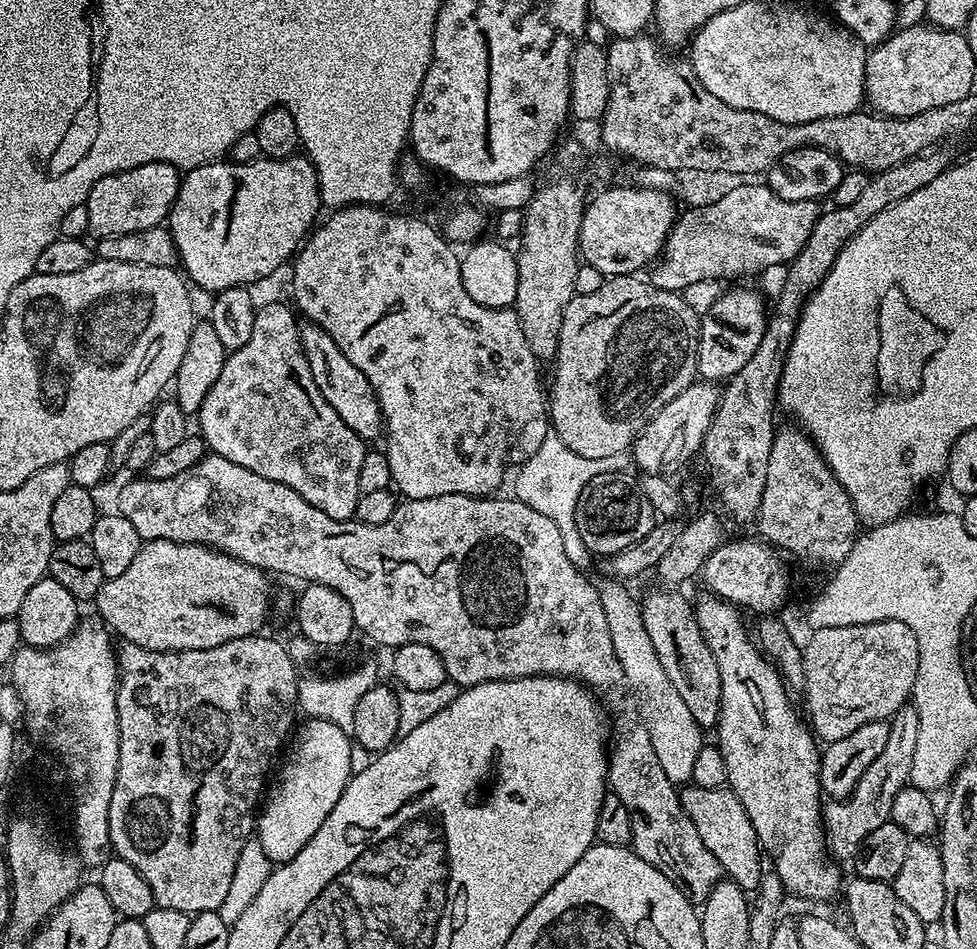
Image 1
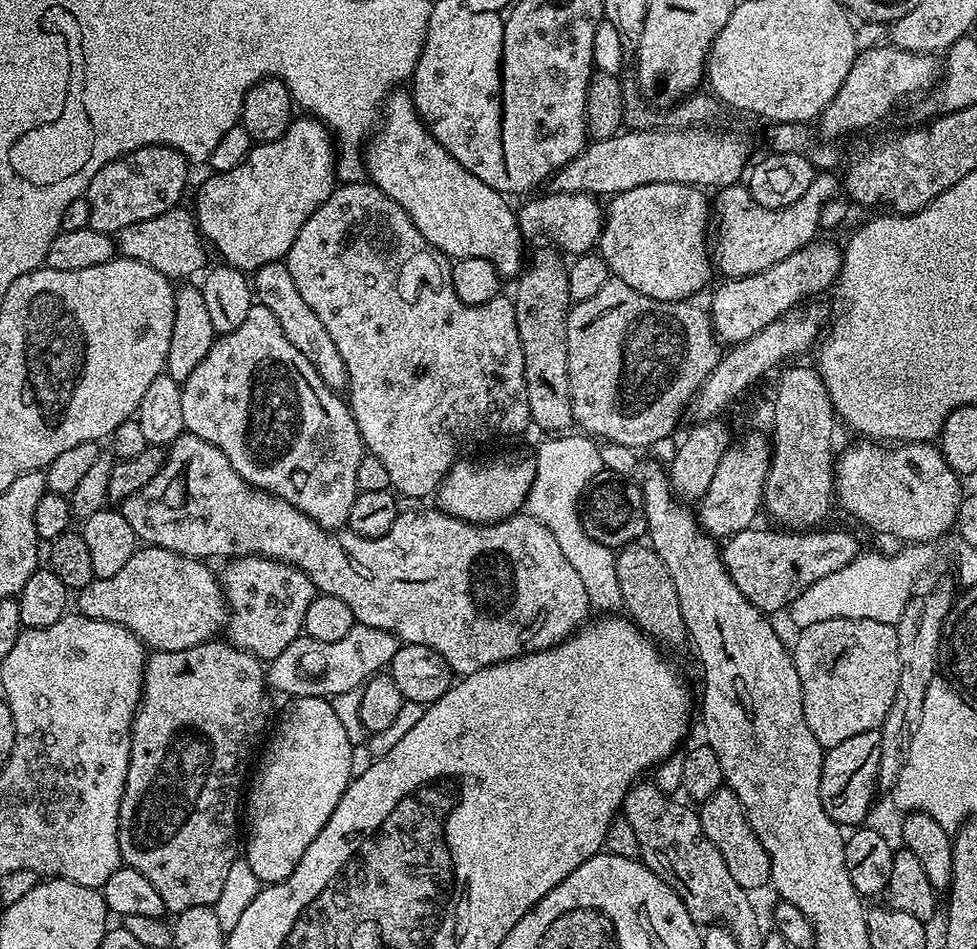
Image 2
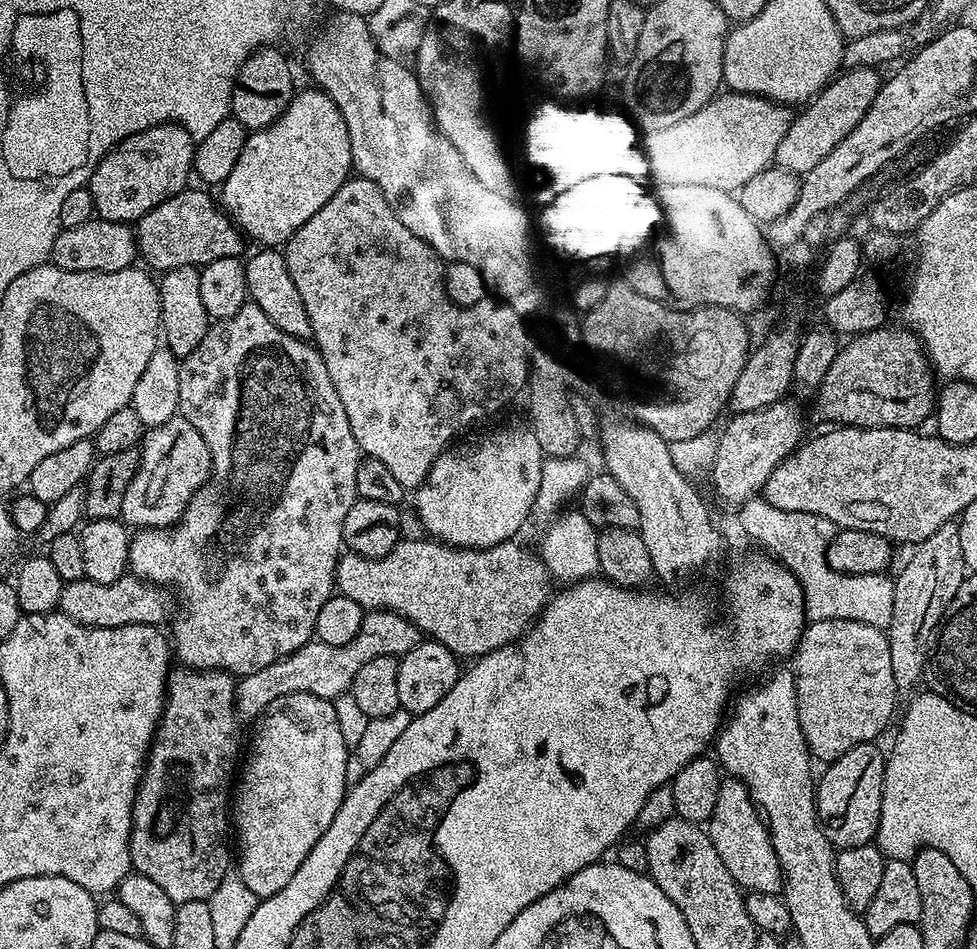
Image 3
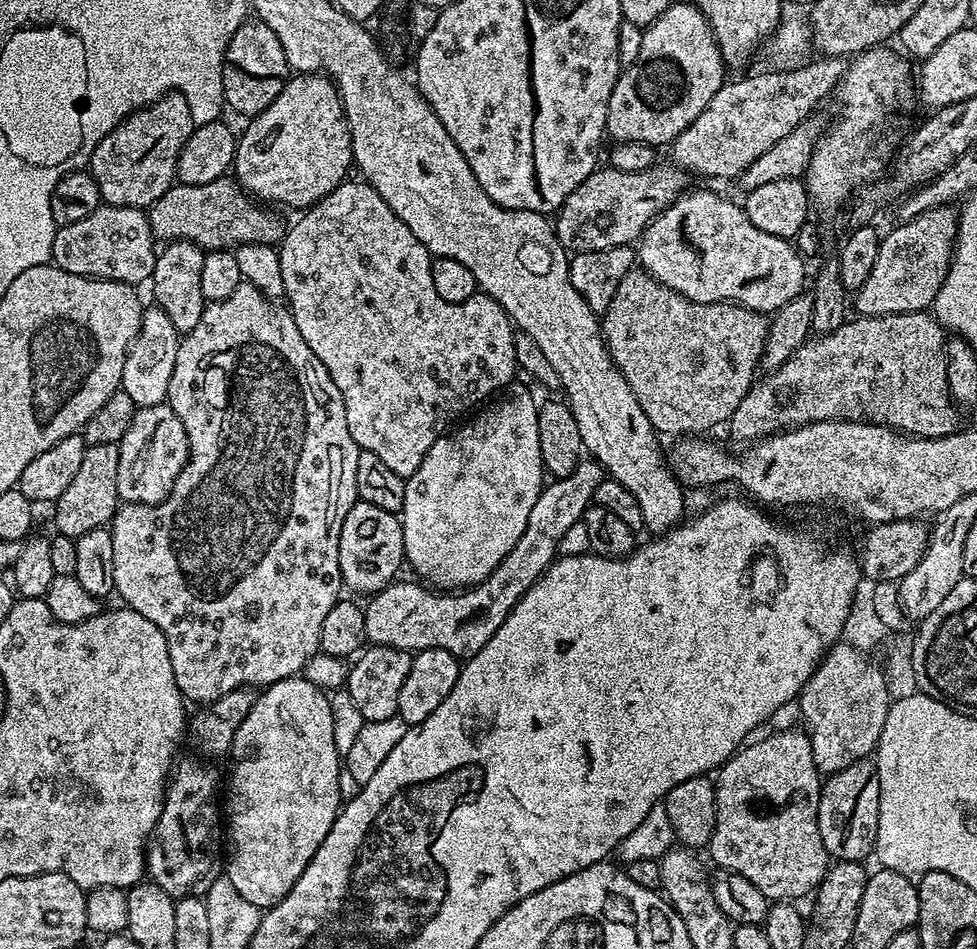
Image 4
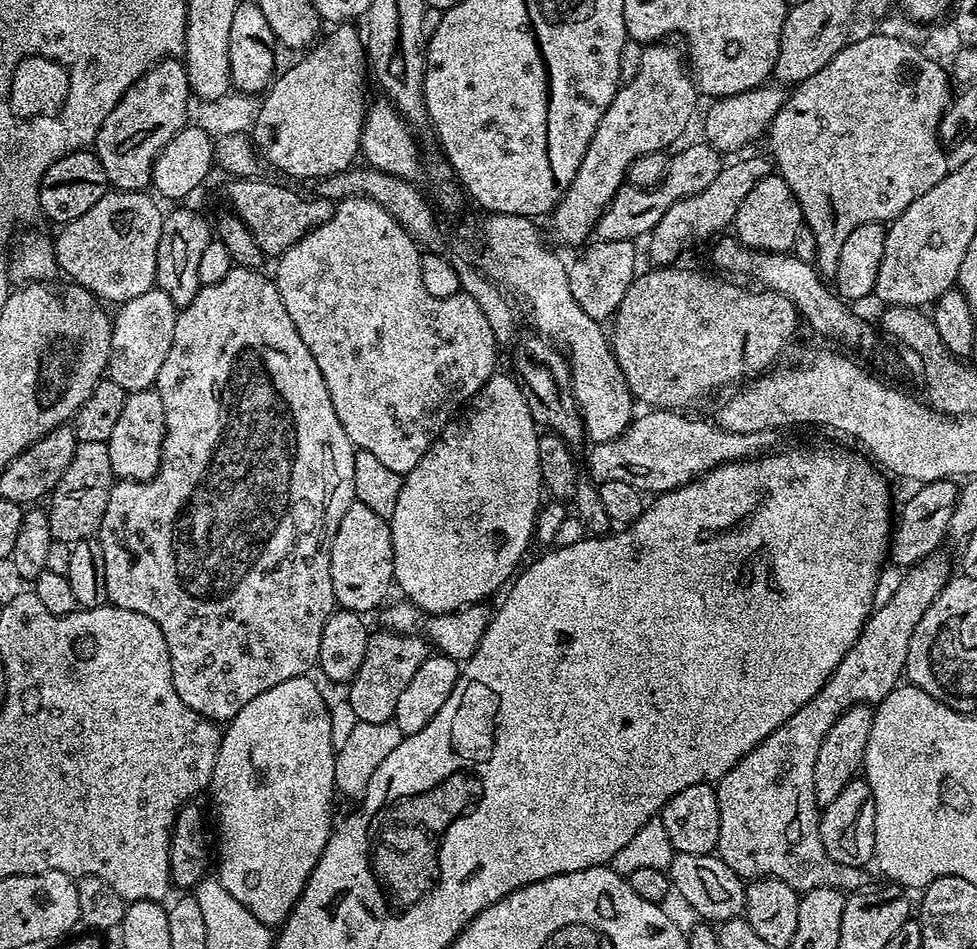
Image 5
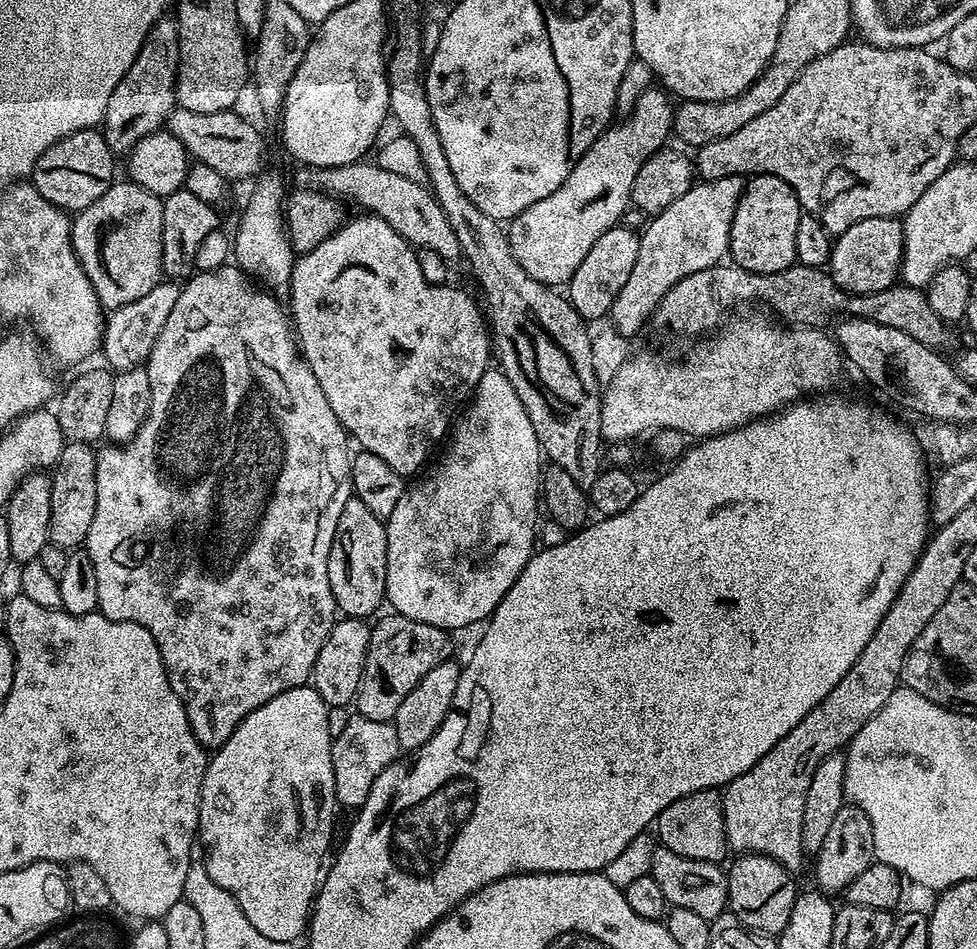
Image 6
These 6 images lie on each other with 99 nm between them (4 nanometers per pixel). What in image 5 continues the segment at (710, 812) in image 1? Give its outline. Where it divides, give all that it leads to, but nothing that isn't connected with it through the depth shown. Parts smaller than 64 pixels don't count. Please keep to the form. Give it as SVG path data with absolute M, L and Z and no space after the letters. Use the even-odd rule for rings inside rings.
M941 554L928 556L920 564L907 569L900 580L900 585L892 592L888 604L875 609L864 623L859 638L850 646L846 658L838 662L834 674L822 686L818 694L798 714L786 718L774 734L770 734L750 754L746 754L715 785L718 798L718 842L716 852L730 870L734 870L742 878L771 878L786 882L795 892L805 893L815 888L829 888L845 894L858 892L869 887L867 867L855 868L842 862L834 862L830 854L822 846L820 837L821 809L814 794L814 762L818 758L818 746L822 738L838 722L838 718L846 710L857 706L875 706L886 698L901 683L905 675L904 663L910 650L910 638L914 638L914 626L922 622L922 614L930 610L934 598L948 584L948 560Z

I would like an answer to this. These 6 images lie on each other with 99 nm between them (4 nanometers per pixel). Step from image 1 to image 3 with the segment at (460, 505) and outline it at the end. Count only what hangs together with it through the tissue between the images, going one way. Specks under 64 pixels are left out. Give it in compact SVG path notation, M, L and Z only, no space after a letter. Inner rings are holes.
M177 414L162 425L149 427L138 451L140 465L130 486L126 486L119 519L136 530L171 528L212 473L212 459L206 442L185 416ZM401 538L390 554L370 558L355 554L341 555L336 564L336 588L339 595L354 598L365 610L396 612L416 627L427 639L436 640L457 658L479 658L519 640L536 622L540 611L553 595L553 577L548 574L539 555L516 544L515 539L503 540L489 548L454 548L435 538L408 540Z

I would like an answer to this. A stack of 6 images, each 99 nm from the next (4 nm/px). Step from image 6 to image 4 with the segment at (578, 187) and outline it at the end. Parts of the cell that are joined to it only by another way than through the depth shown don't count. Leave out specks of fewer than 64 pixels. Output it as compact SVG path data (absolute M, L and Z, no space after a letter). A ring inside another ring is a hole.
M673 2L656 21L644 28L642 34L642 50L638 54L638 62L623 69L616 79L614 90L608 99L608 126L606 129L613 141L642 142L653 146L671 145L672 141L710 106L710 98L718 94L718 90L726 83L726 65L724 57L708 25L708 19L690 2Z

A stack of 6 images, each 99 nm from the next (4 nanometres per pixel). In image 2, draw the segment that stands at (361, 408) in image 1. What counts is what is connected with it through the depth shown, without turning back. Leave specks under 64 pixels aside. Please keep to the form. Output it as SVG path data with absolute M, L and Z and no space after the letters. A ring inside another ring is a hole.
M275 260L257 268L250 283L255 303L266 306L266 310L270 310L274 318L278 318L282 334L286 334L287 340L308 359L310 366L318 370L318 378L322 378L322 382L326 382L326 386L333 392L343 393L348 387L348 371L346 364L342 362L342 354L338 354L338 346L334 346L330 334L326 334L326 326L322 326L318 314L314 314L314 310L310 310L309 304L302 298L294 278L290 278L287 263Z

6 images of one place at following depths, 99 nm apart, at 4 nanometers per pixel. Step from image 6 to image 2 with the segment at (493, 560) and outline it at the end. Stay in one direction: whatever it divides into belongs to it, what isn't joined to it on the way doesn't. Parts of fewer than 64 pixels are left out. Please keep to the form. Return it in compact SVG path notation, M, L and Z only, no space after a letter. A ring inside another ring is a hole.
M504 452L485 460L464 459L457 459L434 493L435 499L440 499L440 511L471 524L496 524L507 516L517 515L527 505L536 473L535 455L515 456L512 452Z

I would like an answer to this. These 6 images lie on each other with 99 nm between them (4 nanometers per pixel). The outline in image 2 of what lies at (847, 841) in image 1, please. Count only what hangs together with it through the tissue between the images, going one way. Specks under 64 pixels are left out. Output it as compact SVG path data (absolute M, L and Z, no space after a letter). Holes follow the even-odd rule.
M948 584L941 588L932 588L929 592L917 591L894 625L898 634L898 694L894 694L894 703L886 714L880 733L880 774L878 784L881 789L891 790L896 784L898 774L910 754L910 742L918 722L922 722L922 706L926 699L926 686L937 679L938 661L940 659L940 633L944 631L944 621L952 610L954 591Z

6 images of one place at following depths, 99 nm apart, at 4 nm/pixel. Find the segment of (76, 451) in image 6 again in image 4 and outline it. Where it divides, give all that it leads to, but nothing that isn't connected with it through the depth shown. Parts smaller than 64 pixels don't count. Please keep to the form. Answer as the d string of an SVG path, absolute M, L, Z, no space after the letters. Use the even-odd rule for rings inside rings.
M89 444L84 449L82 463L70 486L54 501L56 508L56 529L62 536L78 537L90 530L98 530L111 525L112 516L121 503L118 494L118 458L119 444Z

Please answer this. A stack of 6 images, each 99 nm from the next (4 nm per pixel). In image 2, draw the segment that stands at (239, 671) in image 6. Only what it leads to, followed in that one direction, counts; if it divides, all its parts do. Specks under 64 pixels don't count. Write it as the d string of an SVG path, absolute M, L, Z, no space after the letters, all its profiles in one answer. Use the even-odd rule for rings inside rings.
M253 303L238 330L217 335L194 374L182 381L181 402L185 429L217 444L247 484L290 502L323 528L340 530L347 525L350 506L358 494L358 462L366 454L352 409L318 378L318 370L282 334L278 318L266 306ZM238 556L225 564L219 578L230 613L227 643L254 654L261 662L271 662L303 633L306 610L318 594L316 587L301 568L266 556Z

